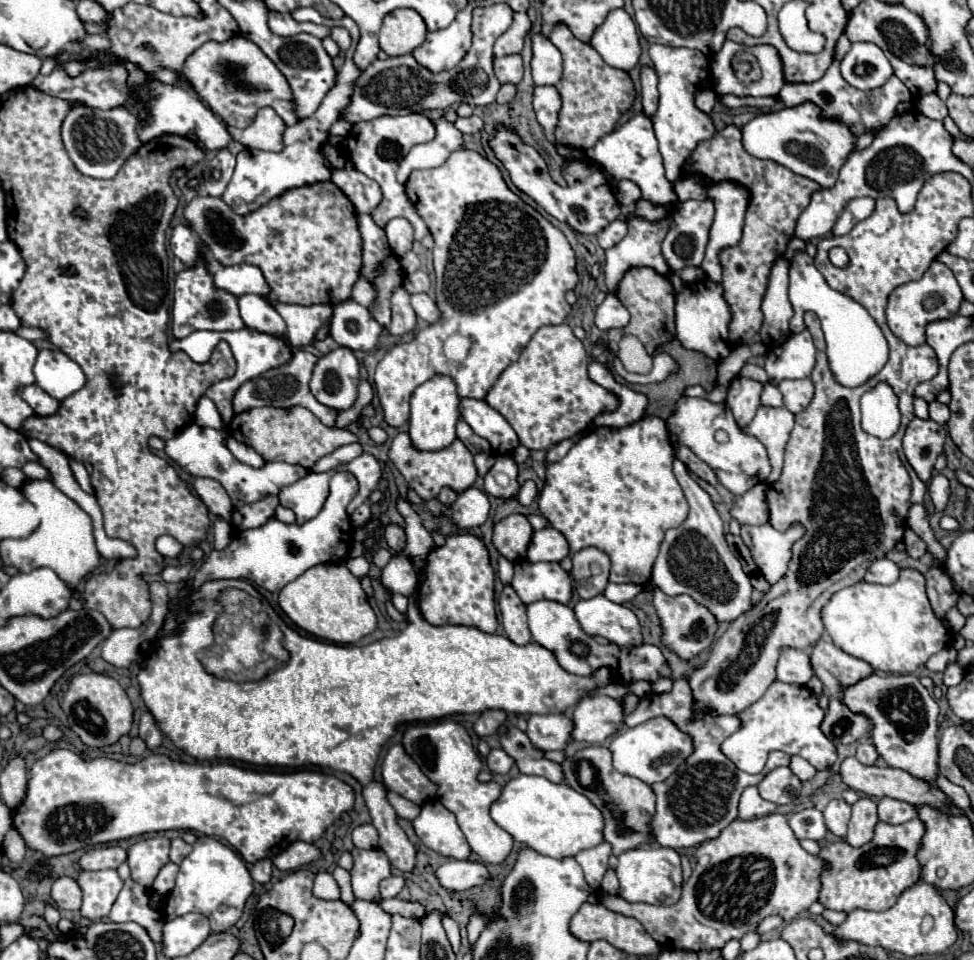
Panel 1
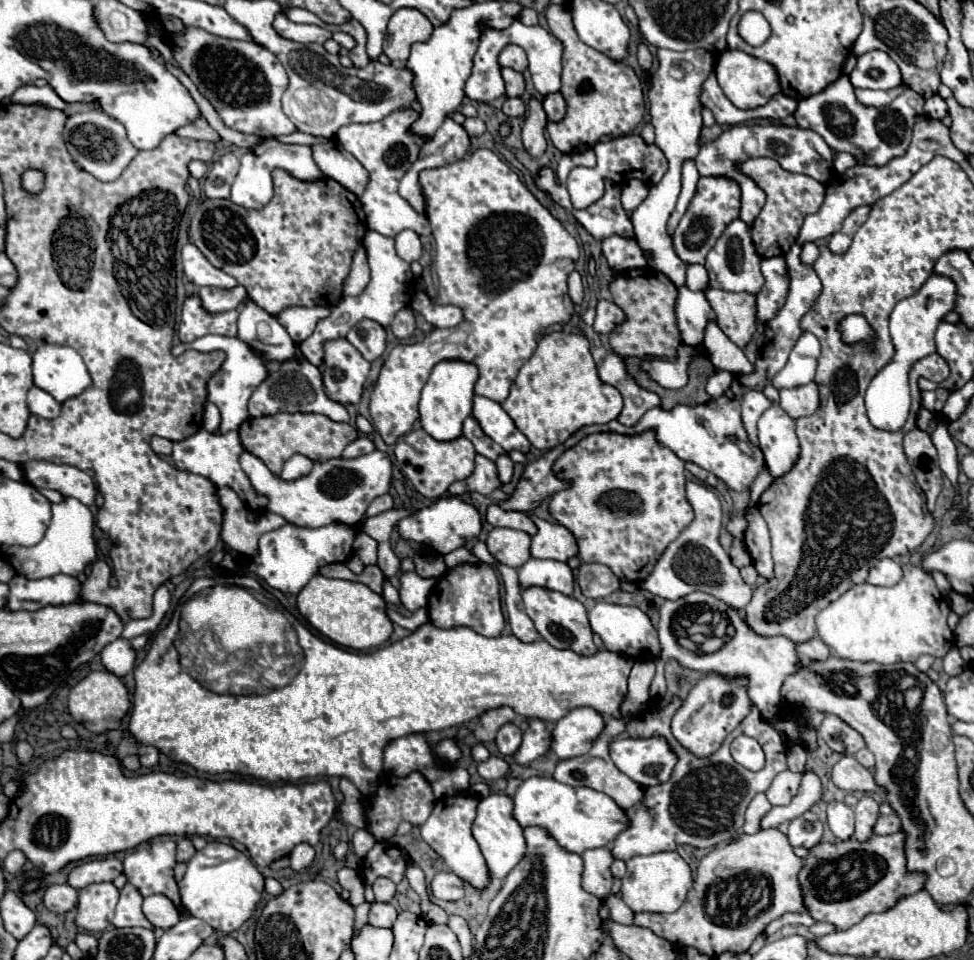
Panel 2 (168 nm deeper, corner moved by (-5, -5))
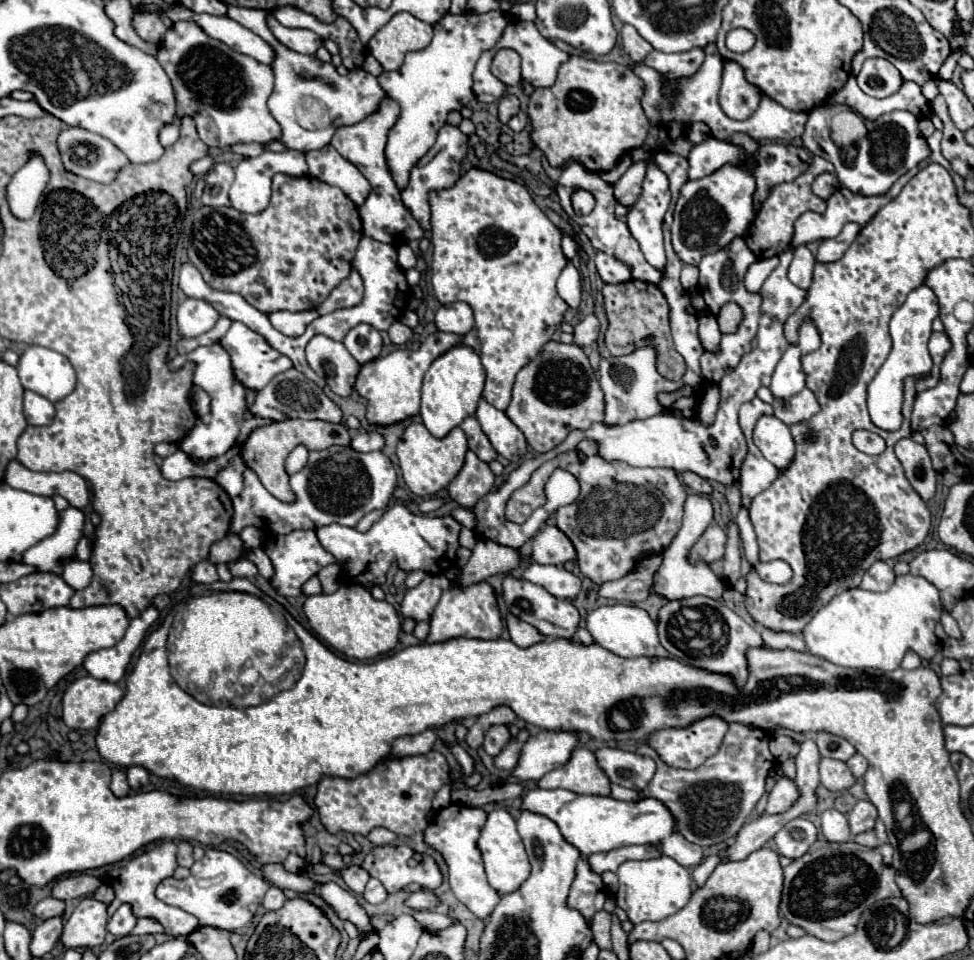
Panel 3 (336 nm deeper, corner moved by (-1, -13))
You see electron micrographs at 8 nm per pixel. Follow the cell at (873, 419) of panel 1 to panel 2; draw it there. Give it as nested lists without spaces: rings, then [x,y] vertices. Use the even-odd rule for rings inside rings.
[[[933,274],[913,296],[901,300],[893,312],[891,312],[891,338],[895,346],[895,356],[875,374],[875,378],[869,382],[867,394],[865,394],[865,406],[867,416],[871,424],[879,430],[899,430],[903,428],[907,414],[909,414],[909,372],[913,364],[929,354],[935,352],[935,330],[937,324],[945,318],[947,312],[953,310],[955,304],[955,284],[947,276]]]

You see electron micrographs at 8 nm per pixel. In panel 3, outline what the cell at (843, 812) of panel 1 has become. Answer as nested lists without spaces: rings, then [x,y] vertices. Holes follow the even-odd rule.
[[[825,810],[821,814],[821,832],[829,842],[847,842],[853,838],[847,826],[847,816],[839,810]]]

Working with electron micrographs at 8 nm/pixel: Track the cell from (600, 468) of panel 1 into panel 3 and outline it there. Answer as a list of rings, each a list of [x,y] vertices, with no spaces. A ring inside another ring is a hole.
[[[583,440],[575,450],[563,452],[557,458],[559,468],[571,472],[579,484],[581,494],[579,498],[557,510],[557,528],[573,542],[577,550],[577,564],[581,572],[595,584],[603,584],[609,580],[619,580],[635,570],[637,562],[641,562],[647,554],[661,554],[671,540],[677,536],[683,518],[683,502],[685,502],[685,486],[679,480],[675,470],[669,468],[633,468],[625,462],[607,462],[599,458],[599,444]]]

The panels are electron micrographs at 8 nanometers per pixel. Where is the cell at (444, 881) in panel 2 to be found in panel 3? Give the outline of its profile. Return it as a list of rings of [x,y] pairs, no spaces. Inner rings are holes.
[[[431,890],[415,892],[407,900],[407,906],[411,906],[413,910],[433,910],[437,904],[439,904],[439,898]]]

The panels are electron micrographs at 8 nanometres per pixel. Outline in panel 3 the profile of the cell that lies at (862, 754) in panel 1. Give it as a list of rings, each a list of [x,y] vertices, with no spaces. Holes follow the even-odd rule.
[[[855,754],[855,756],[851,756],[847,760],[847,766],[851,768],[851,772],[857,778],[857,782],[861,782],[863,776],[865,776],[865,772],[867,772],[867,760],[861,754]]]

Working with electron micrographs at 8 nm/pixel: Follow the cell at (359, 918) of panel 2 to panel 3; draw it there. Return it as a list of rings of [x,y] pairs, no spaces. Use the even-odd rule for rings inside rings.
[[[371,878],[367,888],[365,888],[365,894],[363,898],[369,902],[369,904],[381,904],[385,898],[387,898],[387,890],[383,890],[383,884],[377,880],[377,878]]]

